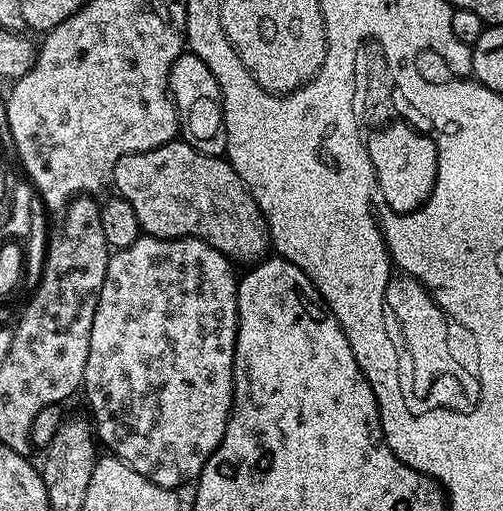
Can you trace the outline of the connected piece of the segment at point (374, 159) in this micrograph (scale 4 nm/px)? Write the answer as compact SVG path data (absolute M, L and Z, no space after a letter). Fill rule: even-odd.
M392 122L369 135L367 148L373 169L382 181L388 204L394 212L410 213L422 208L435 186L439 145L423 131L418 132L406 124Z

